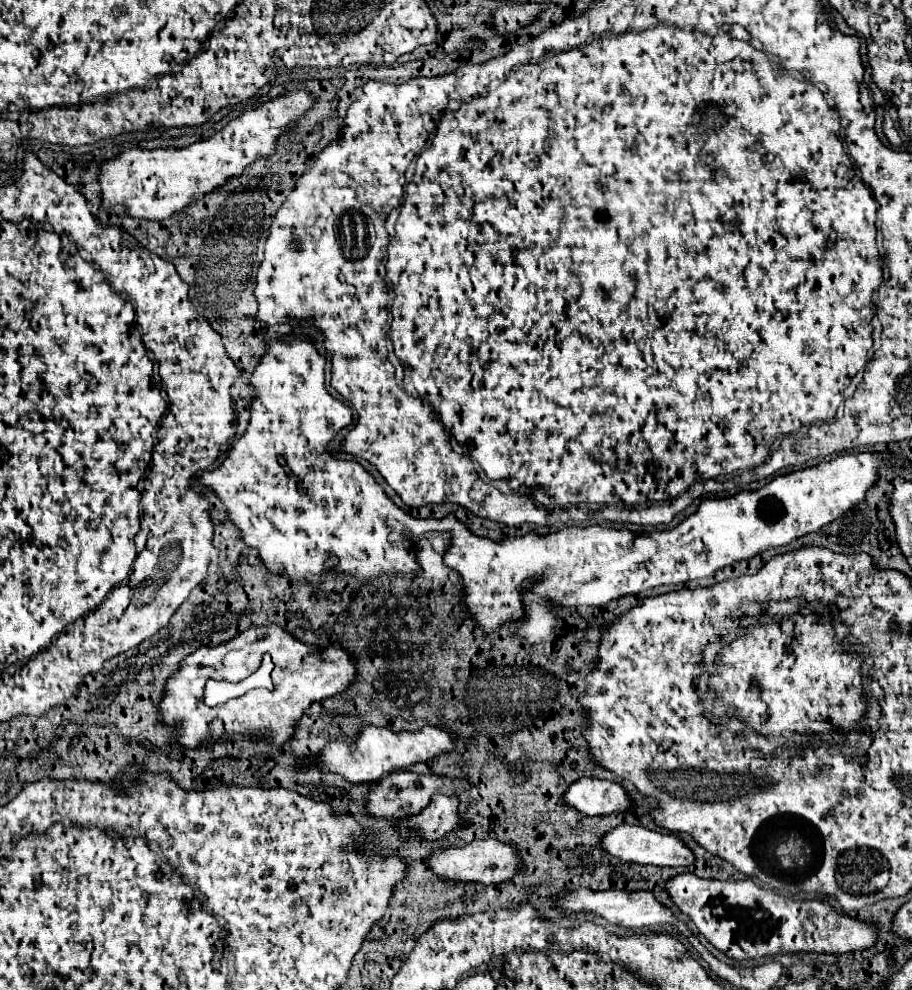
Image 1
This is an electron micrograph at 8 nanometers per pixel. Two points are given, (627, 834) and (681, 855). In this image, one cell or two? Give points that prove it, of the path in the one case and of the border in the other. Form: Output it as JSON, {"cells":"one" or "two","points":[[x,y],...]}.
{"cells":"one","points":[[656,841]]}

